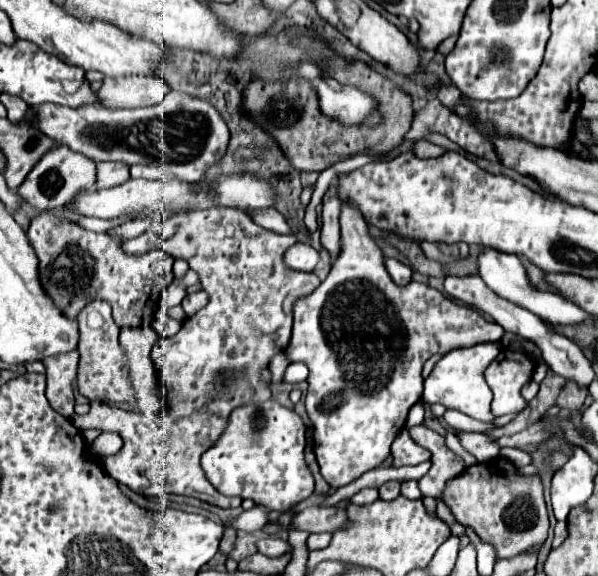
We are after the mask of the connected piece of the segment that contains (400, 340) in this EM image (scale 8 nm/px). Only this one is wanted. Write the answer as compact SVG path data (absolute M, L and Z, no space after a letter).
M348 203L342 205L340 227L340 257L332 265L326 281L322 281L310 297L296 301L292 337L284 349L290 361L302 361L310 369L306 411L314 425L314 455L322 477L334 489L352 483L390 455L390 445L400 429L404 429L408 409L422 397L422 367L432 355L498 341L504 335L504 329L498 323L486 321L472 307L456 305L452 299L424 283L408 287L394 285L386 273L382 251L368 235L366 221Z

